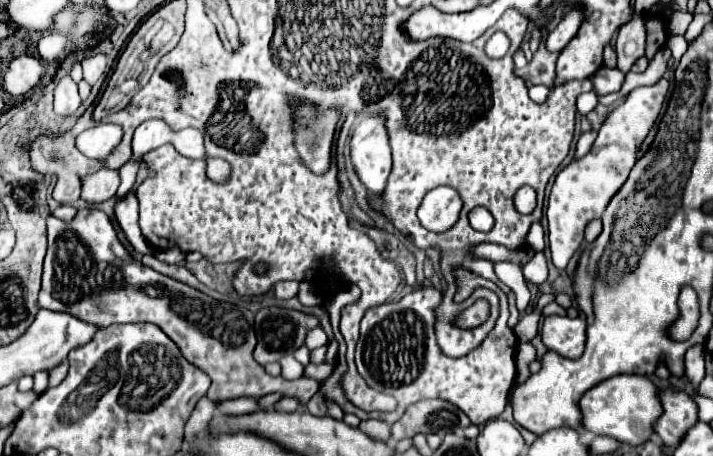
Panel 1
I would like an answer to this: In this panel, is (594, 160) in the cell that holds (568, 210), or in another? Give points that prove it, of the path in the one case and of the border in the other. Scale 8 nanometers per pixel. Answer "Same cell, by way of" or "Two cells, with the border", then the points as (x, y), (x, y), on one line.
Same cell, by way of (588, 177)

